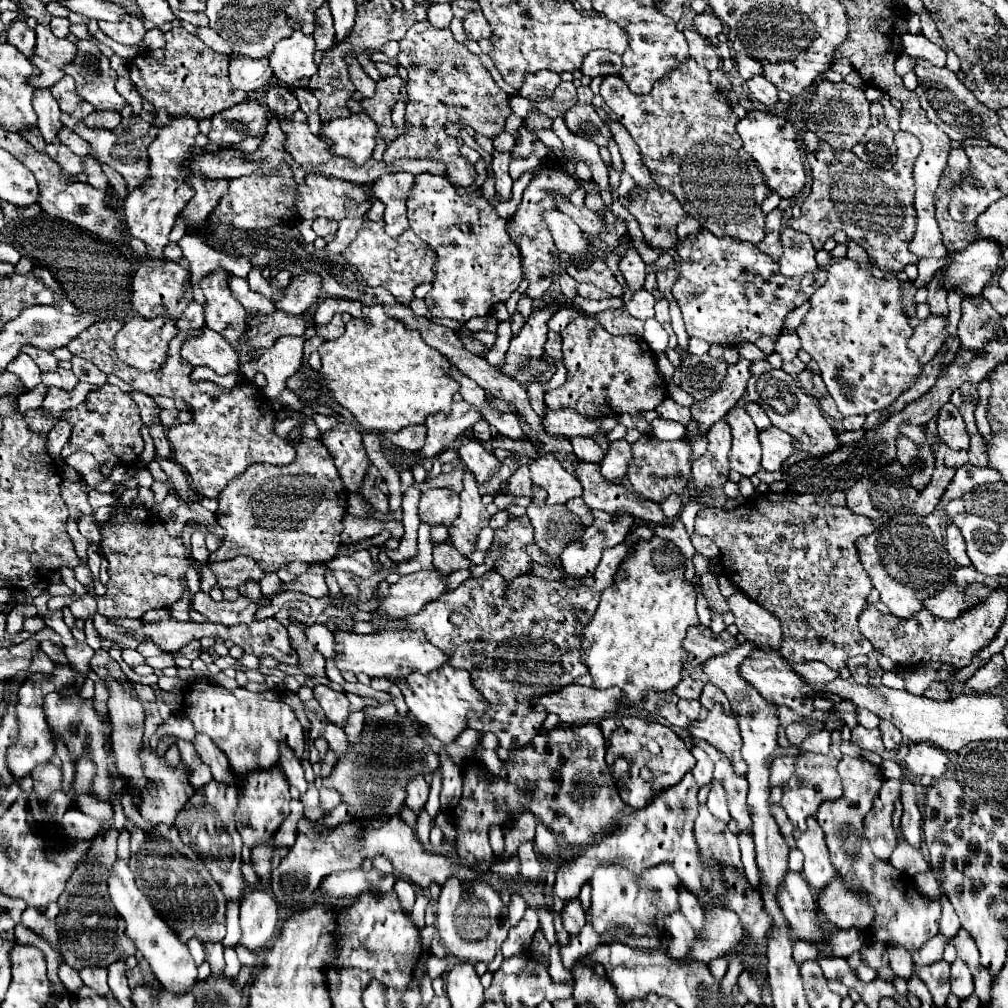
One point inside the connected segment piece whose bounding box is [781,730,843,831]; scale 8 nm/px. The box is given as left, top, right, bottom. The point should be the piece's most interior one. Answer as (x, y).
(815, 780)

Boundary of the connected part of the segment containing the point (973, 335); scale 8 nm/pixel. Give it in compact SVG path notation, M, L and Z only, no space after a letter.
M965 297L961 303L961 321L959 321L959 341L963 349L985 351L991 341L999 339L1001 331L999 313L983 297Z

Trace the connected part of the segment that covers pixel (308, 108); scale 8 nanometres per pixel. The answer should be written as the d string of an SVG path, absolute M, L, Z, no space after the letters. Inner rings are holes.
M303 87L293 89L293 93L295 93L297 101L299 101L301 111L305 111L305 115L309 117L309 125L321 125L321 121L317 117L317 105L319 103L315 103L315 95L309 89L303 89Z

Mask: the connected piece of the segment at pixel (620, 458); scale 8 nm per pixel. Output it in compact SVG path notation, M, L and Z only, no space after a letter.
M617 439L609 443L609 451L605 459L601 461L601 475L609 481L613 479L625 479L629 465L633 461L631 445L625 439Z

